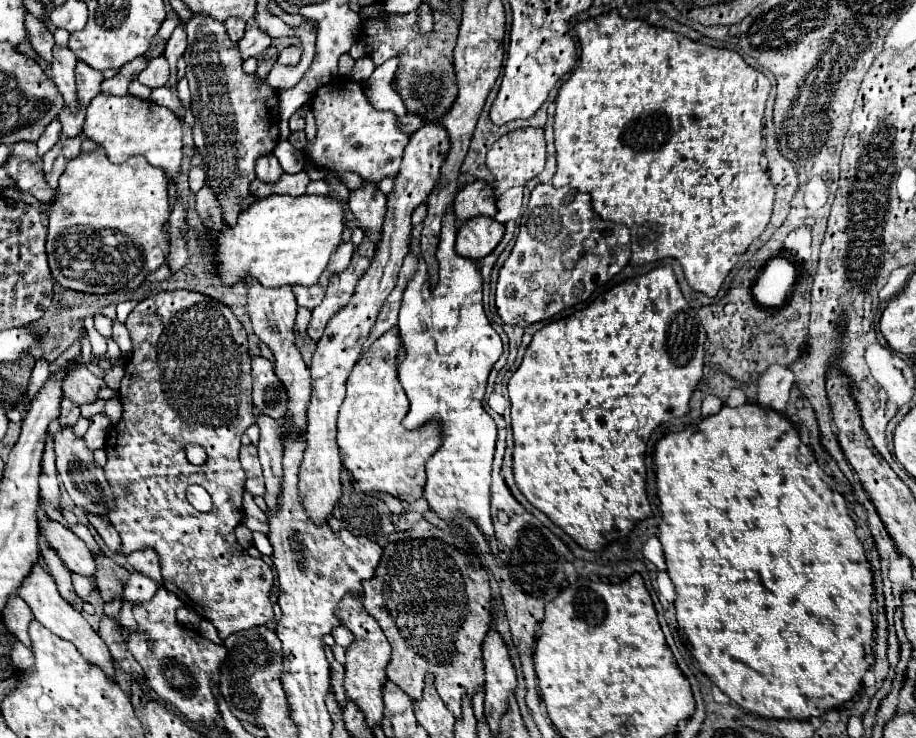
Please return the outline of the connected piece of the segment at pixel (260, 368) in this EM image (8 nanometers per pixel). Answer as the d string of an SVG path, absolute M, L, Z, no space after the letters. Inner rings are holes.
M253 357L253 403L257 411L273 417L283 419L285 417L285 387L281 387L281 381L277 379L273 371L273 363L265 357Z

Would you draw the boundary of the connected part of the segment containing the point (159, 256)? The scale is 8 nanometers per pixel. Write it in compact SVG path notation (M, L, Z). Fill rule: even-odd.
M97 149L81 153L67 163L59 179L59 195L51 207L47 223L47 257L53 279L73 291L113 293L119 289L137 289L145 277L157 271L169 257L169 233L165 231L171 215L165 171L149 165L143 157L129 157L125 163L111 163Z

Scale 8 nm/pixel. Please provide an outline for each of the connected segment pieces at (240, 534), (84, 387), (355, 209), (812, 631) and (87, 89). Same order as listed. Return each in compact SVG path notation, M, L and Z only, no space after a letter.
M237 525L237 527L235 527L235 537L237 537L237 543L239 543L243 549L251 547L251 531L249 531L245 525Z
M77 363L63 383L63 393L67 399L71 399L73 403L77 403L81 407L81 405L97 401L97 395L103 387L107 387L103 379L99 379L91 371L87 371L87 367L83 363Z
M365 183L357 191L351 191L349 195L349 209L359 221L359 227L363 229L367 239L373 239L373 243L379 243L383 221L385 221L385 207L387 197L379 191L379 185Z
M743 403L741 407L723 405L719 413L701 419L695 427L687 427L679 433L669 433L655 445L657 465L657 495L663 525L659 527L659 541L663 543L667 573L675 585L675 609L679 631L689 641L691 655L699 661L701 671L735 701L739 707L757 713L761 717L775 719L799 719L821 717L827 709L837 709L851 701L859 689L863 673L873 665L873 619L871 599L873 581L871 569L865 557L865 549L855 535L855 521L843 503L835 503L835 481L815 463L815 457L799 437L797 425L783 413L765 409L757 403Z
M77 61L75 77L77 77L77 89L79 89L81 107L85 109L89 105L89 101L99 93L99 87L101 87L101 81L103 81L103 73L95 71L87 63Z

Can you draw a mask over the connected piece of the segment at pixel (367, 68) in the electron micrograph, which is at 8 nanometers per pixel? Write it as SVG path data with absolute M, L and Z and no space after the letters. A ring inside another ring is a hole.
M364 56L356 61L350 78L358 83L365 83L374 69L375 65L373 61L368 56Z

